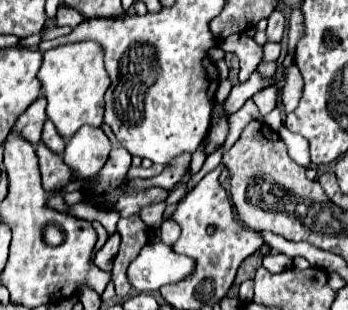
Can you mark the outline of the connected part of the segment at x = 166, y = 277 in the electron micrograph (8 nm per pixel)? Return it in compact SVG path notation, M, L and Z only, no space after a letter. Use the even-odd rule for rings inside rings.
M164 242L146 244L142 248L142 252L138 254L138 258L128 268L128 282L132 284L132 288L136 292L154 292L154 290L160 290L166 284L176 284L176 282L184 280L192 270L194 270L194 260L188 258L188 256L176 254Z

